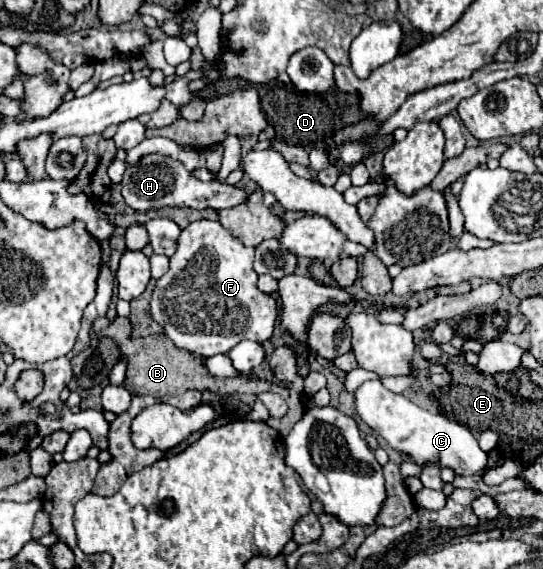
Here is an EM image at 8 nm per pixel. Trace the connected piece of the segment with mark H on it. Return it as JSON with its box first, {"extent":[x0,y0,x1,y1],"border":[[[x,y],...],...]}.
{"extent":[123,154,251,210],"border":[[[149,154],[143,156],[135,166],[129,166],[123,180],[123,198],[133,210],[149,210],[149,208],[161,208],[161,206],[187,206],[187,208],[233,208],[251,196],[251,190],[245,186],[231,186],[225,182],[201,182],[191,176],[189,170],[183,168],[181,162],[161,156],[161,154]]]}

